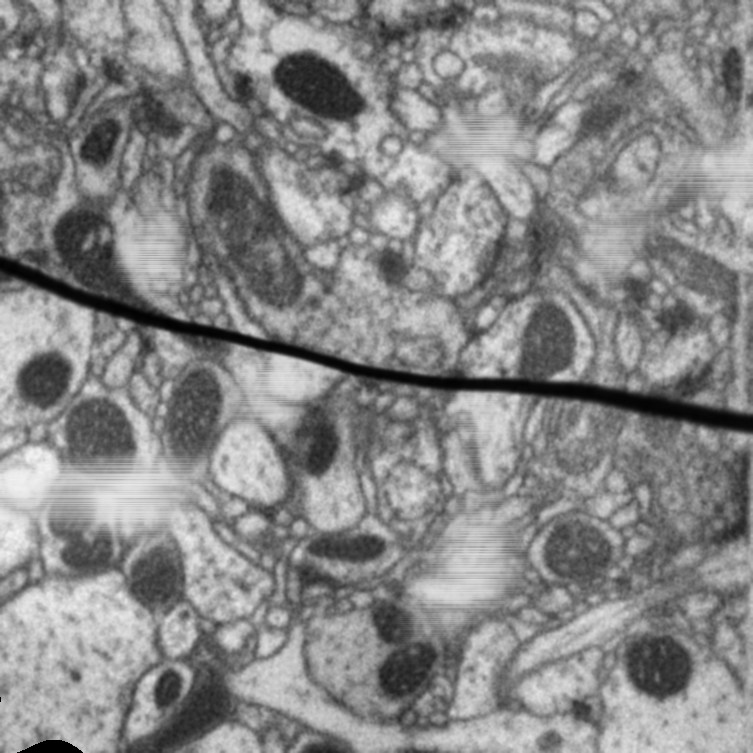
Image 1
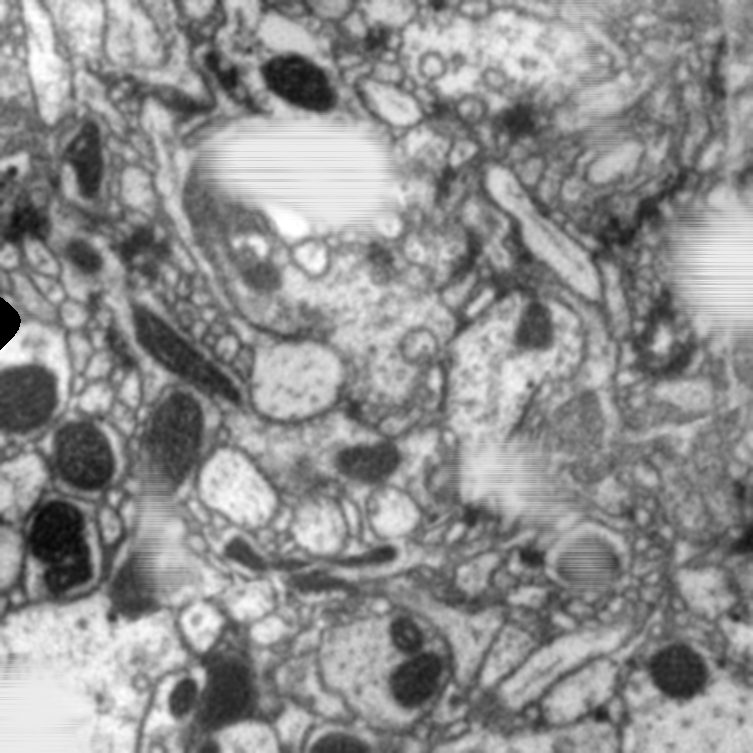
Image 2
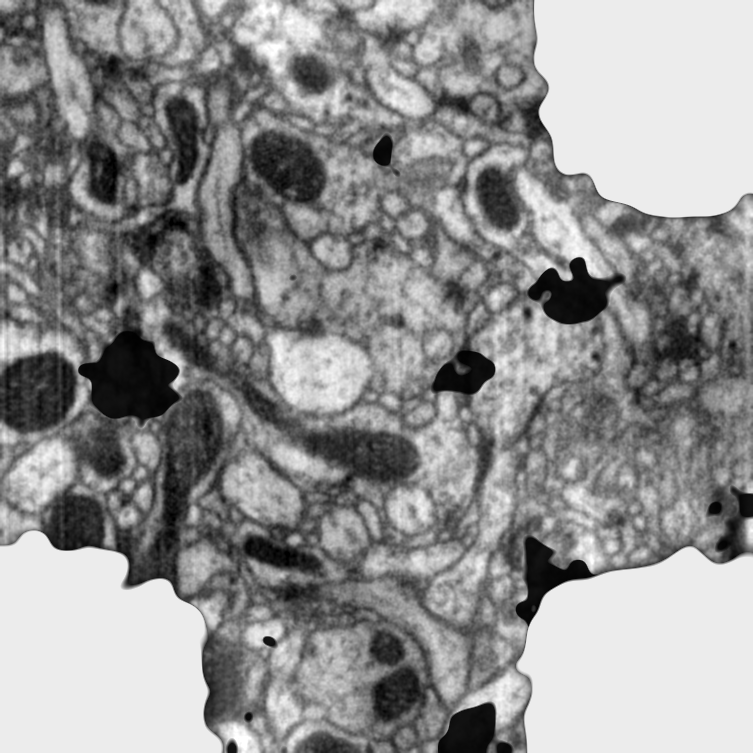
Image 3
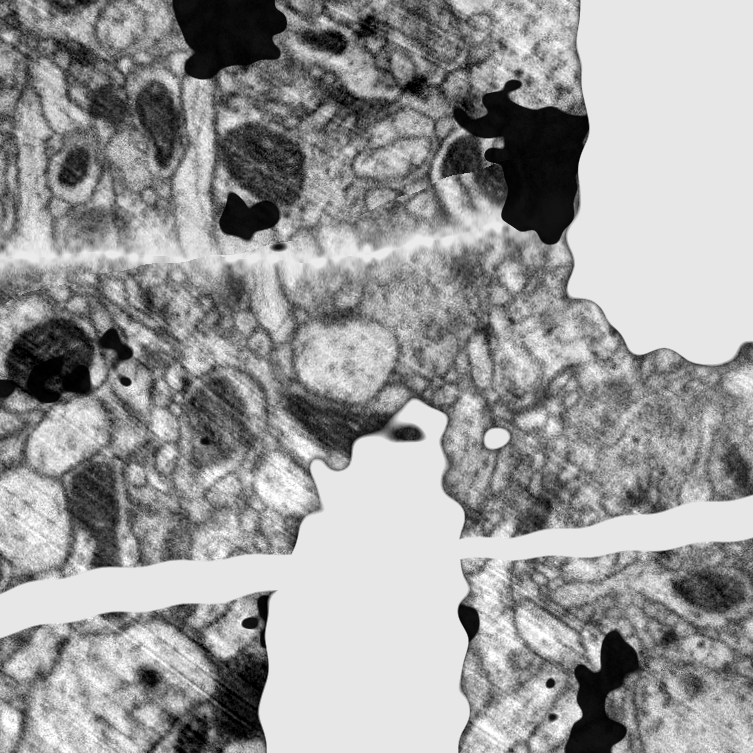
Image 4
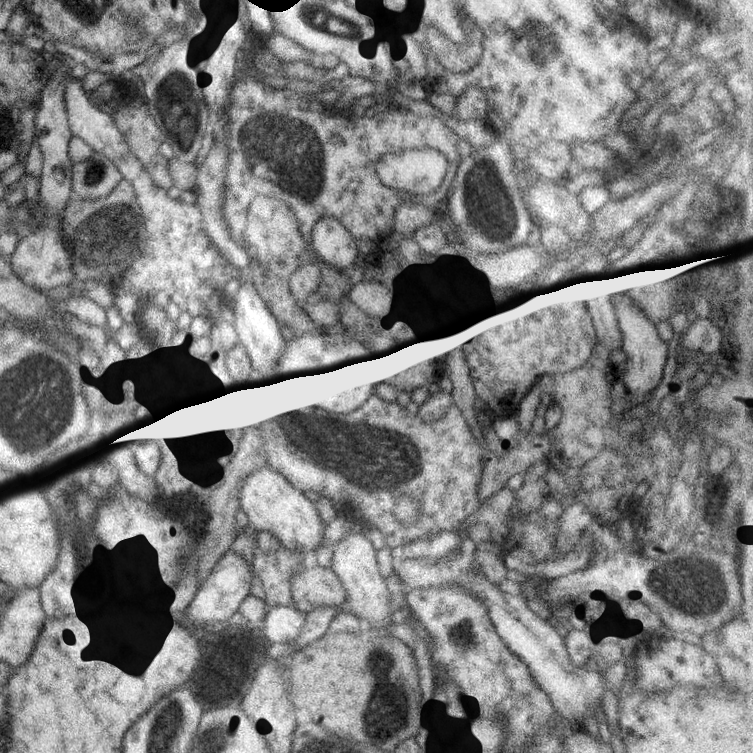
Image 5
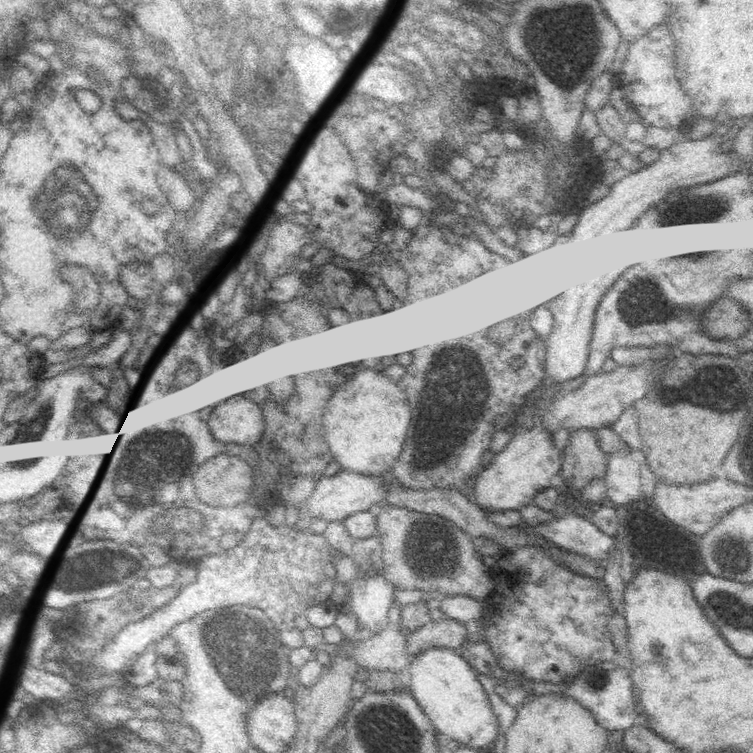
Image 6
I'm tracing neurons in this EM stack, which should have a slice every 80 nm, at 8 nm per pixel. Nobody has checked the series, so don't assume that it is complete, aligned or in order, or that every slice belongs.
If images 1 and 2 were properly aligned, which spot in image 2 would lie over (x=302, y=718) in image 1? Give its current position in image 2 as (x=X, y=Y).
(x=318, y=717)

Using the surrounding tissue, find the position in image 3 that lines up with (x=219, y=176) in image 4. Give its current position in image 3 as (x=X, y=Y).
(x=242, y=178)

